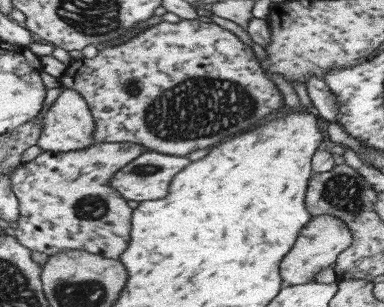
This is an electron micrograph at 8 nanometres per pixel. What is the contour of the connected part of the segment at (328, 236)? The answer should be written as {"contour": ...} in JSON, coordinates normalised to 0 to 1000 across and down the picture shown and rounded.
{"contour":[[[867,704],[810,707],[807,723],[779,756],[763,805],[737,834],[727,870],[727,899],[737,928],[794,925],[815,915],[831,879],[872,857],[878,831],[914,795],[909,749]]]}

